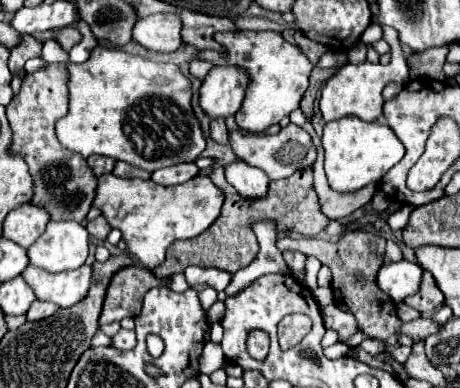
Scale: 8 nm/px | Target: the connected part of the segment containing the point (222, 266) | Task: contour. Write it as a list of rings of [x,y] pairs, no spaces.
[[[213,164],[211,168],[213,170],[211,170],[209,178],[225,194],[223,214],[201,236],[197,236],[193,240],[179,240],[173,246],[169,246],[165,262],[159,264],[157,268],[153,268],[153,274],[159,280],[169,278],[177,272],[183,272],[189,264],[195,264],[195,266],[201,266],[201,268],[219,268],[219,270],[227,270],[231,274],[249,266],[259,252],[257,236],[251,228],[251,224],[257,222],[257,220],[275,222],[277,234],[295,232],[295,234],[301,234],[301,236],[307,236],[307,238],[317,236],[329,224],[329,218],[321,212],[319,198],[317,198],[317,192],[313,188],[313,170],[311,168],[305,168],[305,172],[295,172],[293,176],[283,178],[283,180],[273,180],[269,184],[269,192],[261,200],[245,200],[243,196],[239,196],[239,192],[233,186],[227,184],[227,180],[223,176],[223,166]]]

